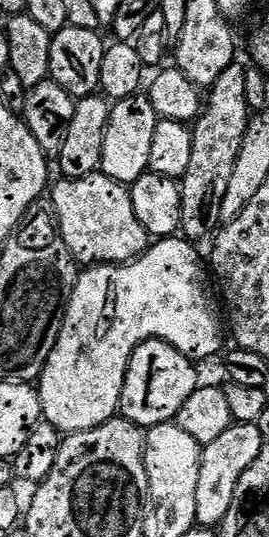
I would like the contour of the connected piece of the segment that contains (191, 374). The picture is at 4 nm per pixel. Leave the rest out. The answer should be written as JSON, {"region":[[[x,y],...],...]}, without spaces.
{"region":[[[154,338],[154,346],[156,348],[148,352],[152,354],[152,364],[148,364],[146,370],[128,370],[120,397],[119,413],[128,422],[133,422],[141,428],[151,428],[163,422],[176,420],[179,410],[190,400],[198,387],[197,363],[189,355],[180,351],[175,344],[163,342],[161,338]]]}

